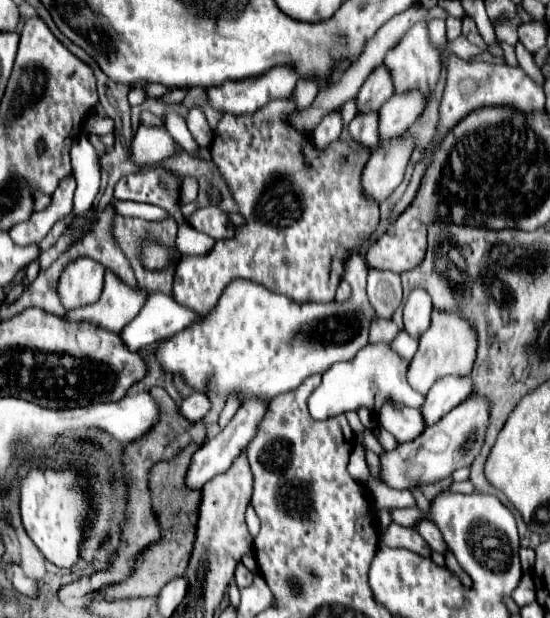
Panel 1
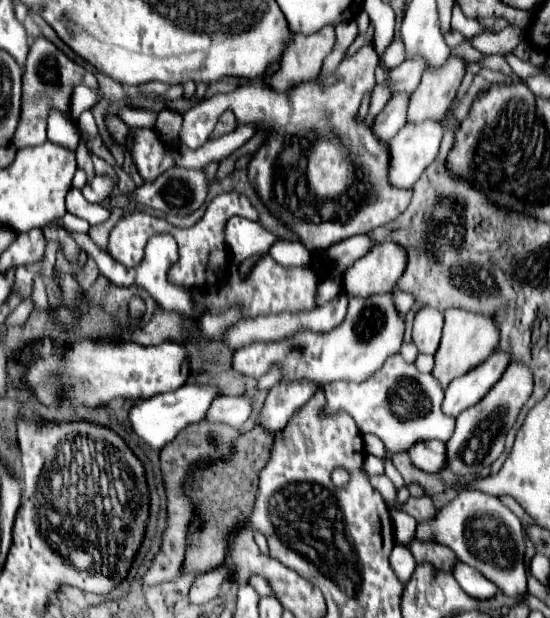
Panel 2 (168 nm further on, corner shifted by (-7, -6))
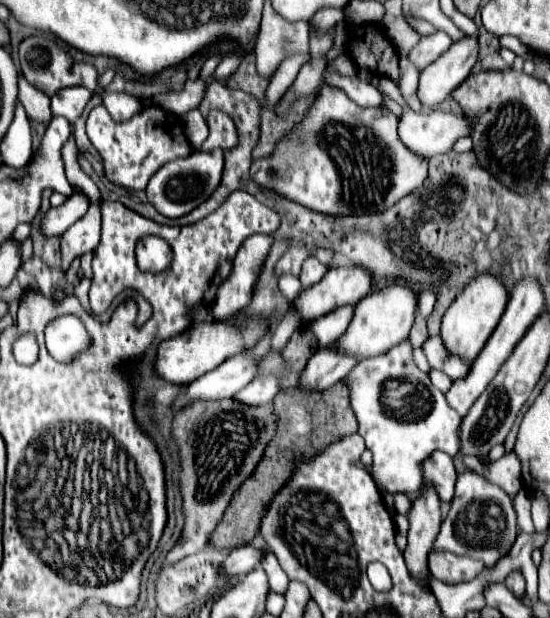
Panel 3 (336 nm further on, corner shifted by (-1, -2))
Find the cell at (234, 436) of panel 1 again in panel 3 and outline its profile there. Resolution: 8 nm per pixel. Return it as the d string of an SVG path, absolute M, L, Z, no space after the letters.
M336 346L320 348L306 364L306 368L300 372L298 388L302 392L320 392L330 386L334 386L338 380L342 380L352 368L356 366L356 360L338 352Z

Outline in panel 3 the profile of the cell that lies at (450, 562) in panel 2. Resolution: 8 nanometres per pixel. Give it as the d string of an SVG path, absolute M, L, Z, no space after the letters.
M432 550L428 562L432 576L446 584L460 584L472 580L474 576L478 576L478 572L482 572L482 562L466 556L456 556L450 552Z

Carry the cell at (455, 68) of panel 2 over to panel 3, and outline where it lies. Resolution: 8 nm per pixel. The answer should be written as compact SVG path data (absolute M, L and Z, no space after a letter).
M468 36L450 46L438 60L420 72L416 96L426 106L438 106L444 98L458 88L470 74L478 60L478 38Z

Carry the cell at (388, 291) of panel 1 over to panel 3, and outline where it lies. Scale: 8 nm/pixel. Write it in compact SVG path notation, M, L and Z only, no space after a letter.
M434 290L420 292L420 294L418 294L418 314L422 314L422 316L426 318L426 316L432 312L434 302L436 302L436 292L434 292Z

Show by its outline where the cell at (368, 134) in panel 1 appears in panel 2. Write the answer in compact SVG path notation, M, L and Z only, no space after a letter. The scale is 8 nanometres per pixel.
M406 92L404 94L398 94L376 116L372 128L376 130L376 136L380 136L380 140L384 140L384 142L392 140L392 136L396 136L396 132L406 124L408 100L410 100L410 94L406 94Z

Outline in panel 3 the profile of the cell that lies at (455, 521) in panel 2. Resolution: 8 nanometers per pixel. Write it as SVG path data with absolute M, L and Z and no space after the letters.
M466 472L458 476L454 500L446 520L442 522L436 548L468 556L472 560L482 560L484 568L492 568L502 556L506 556L506 552L510 552L514 540L516 540L516 512L508 494L502 492L498 486L490 484L488 480L484 480L482 476L478 476L476 472Z

